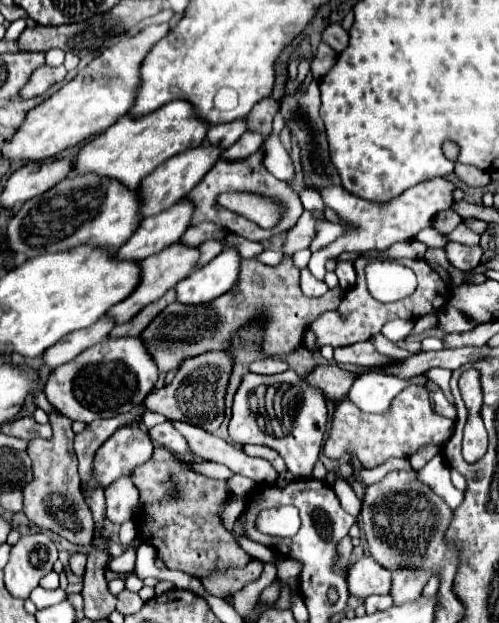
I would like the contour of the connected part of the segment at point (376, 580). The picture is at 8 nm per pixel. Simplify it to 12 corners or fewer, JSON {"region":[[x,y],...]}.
{"region":[[372,557],[348,569],[348,589],[356,597],[388,593],[390,569]]}

